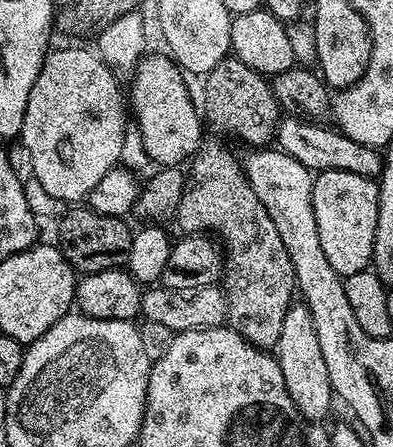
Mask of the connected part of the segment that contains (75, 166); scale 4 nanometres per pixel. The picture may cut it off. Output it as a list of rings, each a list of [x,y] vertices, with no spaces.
[[[56,49],[47,52],[40,75],[36,75],[36,83],[32,83],[28,105],[24,107],[20,142],[30,156],[30,169],[39,187],[48,196],[58,201],[70,201],[66,203],[82,203],[89,198],[92,187],[96,187],[96,183],[100,183],[100,179],[104,179],[104,175],[108,175],[108,171],[115,169],[120,162],[128,124],[128,105],[119,79],[97,52]]]

